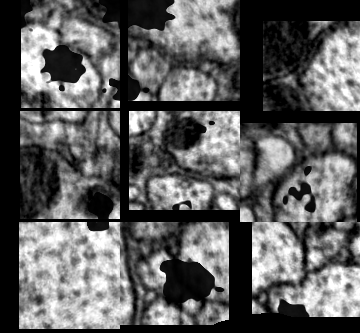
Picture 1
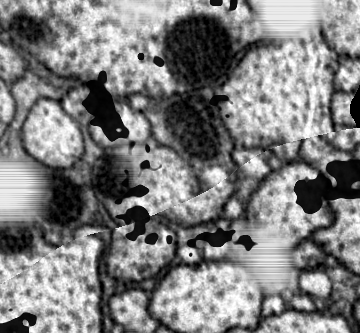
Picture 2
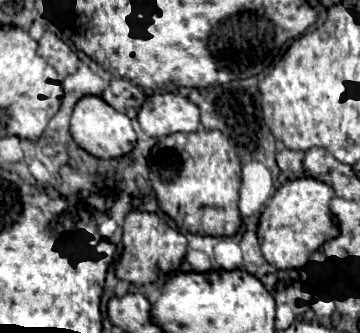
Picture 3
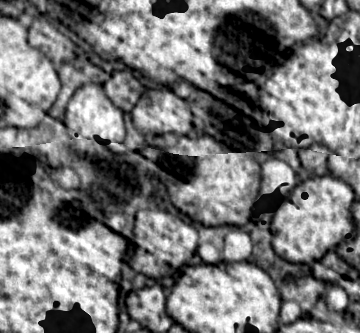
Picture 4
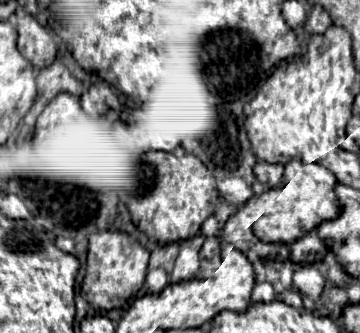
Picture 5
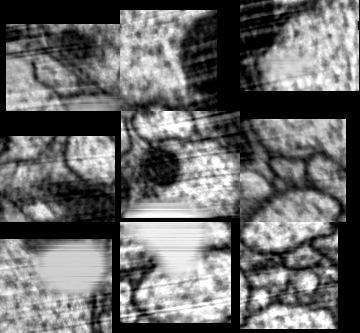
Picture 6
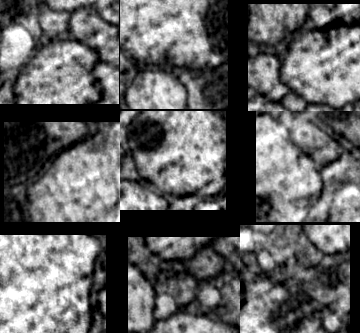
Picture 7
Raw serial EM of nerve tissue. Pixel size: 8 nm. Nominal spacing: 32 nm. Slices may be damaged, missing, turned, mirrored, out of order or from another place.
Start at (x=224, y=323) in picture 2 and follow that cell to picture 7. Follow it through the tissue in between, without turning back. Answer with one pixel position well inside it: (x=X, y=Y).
(x=348, y=63)

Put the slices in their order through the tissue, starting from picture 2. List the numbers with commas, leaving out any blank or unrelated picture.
2, 5, 6, 4, 1, 3, 7

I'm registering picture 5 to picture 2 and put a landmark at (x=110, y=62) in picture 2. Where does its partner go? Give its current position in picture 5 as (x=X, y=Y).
(x=129, y=61)

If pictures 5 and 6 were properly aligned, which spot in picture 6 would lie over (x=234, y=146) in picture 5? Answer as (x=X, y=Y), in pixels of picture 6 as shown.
(x=240, y=139)

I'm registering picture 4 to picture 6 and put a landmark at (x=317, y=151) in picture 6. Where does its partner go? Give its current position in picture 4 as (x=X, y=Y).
(x=316, y=140)

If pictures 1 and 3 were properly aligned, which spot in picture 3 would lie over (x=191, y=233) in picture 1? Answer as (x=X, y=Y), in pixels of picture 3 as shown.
(x=177, y=284)

